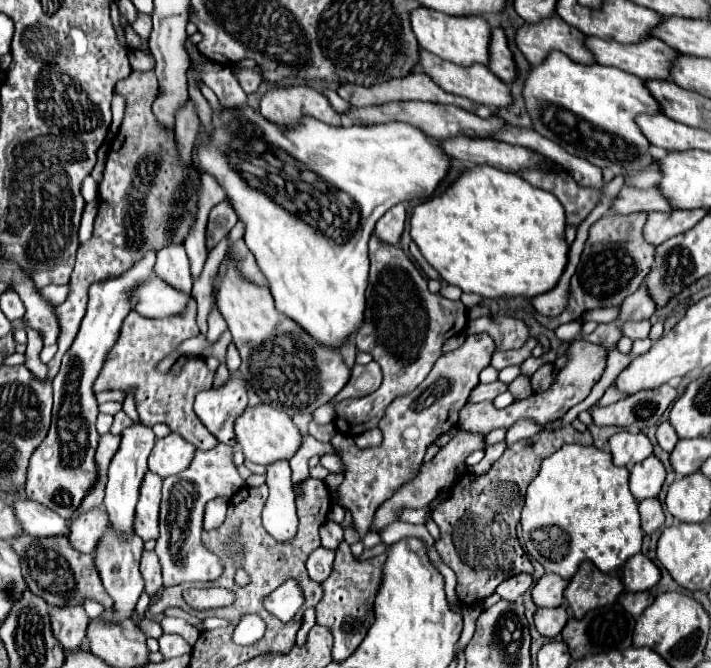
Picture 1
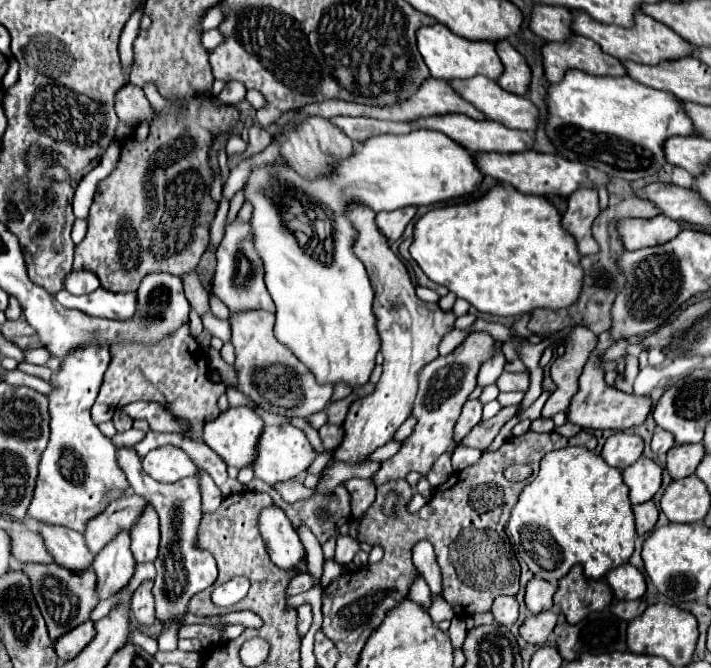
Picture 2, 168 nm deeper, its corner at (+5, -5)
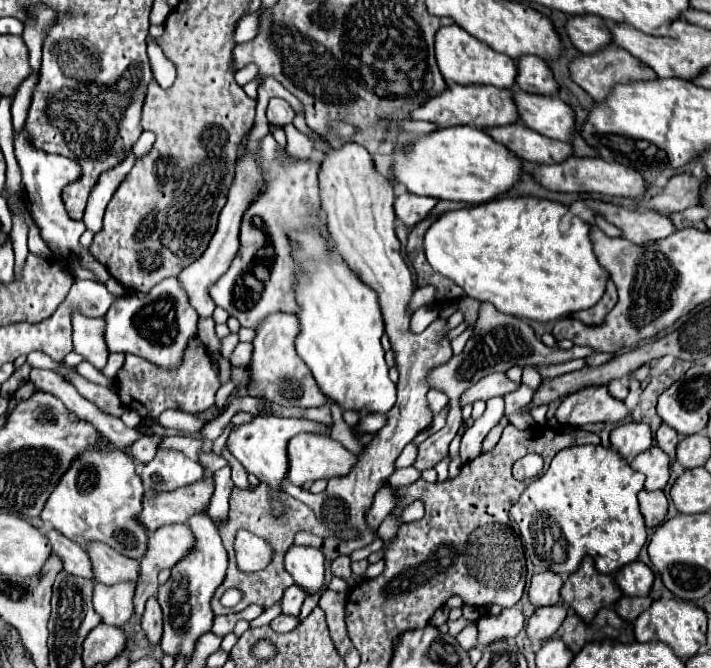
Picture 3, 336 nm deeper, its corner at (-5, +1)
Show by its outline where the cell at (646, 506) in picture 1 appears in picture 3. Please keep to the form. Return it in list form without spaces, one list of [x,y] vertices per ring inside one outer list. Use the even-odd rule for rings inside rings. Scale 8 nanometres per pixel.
[[[642,490],[638,494],[638,500],[640,500],[640,510],[646,518],[646,526],[648,528],[660,526],[666,518],[666,512],[668,512],[668,502],[666,502],[664,492],[662,490],[656,490],[656,492]]]

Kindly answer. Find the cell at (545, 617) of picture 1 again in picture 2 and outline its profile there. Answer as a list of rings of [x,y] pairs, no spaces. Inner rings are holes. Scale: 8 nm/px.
[[[552,610],[548,612],[540,612],[540,614],[530,614],[524,624],[520,626],[520,634],[528,644],[534,646],[542,646],[546,642],[546,638],[550,636],[550,632],[556,626],[556,618],[558,614],[554,614]]]

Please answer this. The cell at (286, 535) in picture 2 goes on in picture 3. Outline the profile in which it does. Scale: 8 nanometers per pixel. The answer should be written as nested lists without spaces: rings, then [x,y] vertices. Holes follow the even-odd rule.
[[[292,546],[284,556],[286,570],[292,574],[294,582],[312,594],[322,594],[324,586],[324,556],[320,550],[306,546]]]

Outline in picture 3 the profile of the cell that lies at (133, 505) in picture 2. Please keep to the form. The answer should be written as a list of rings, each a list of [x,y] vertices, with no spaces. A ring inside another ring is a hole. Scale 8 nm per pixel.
[[[202,478],[174,492],[146,490],[140,520],[150,532],[166,524],[186,524],[188,518],[192,518],[194,514],[202,514],[208,510],[212,492],[214,478]]]

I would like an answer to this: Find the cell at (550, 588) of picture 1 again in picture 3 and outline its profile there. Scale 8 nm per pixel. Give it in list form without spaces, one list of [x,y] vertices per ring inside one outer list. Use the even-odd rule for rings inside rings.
[[[540,572],[532,576],[530,582],[530,602],[534,606],[552,606],[560,604],[560,588],[562,588],[562,578],[554,572]]]

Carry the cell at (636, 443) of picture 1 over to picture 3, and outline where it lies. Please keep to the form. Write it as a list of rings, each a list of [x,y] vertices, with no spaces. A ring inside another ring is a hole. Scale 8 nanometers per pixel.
[[[626,422],[622,426],[616,426],[610,432],[610,444],[626,460],[632,460],[636,454],[640,454],[652,446],[650,426],[640,424],[640,422]]]

